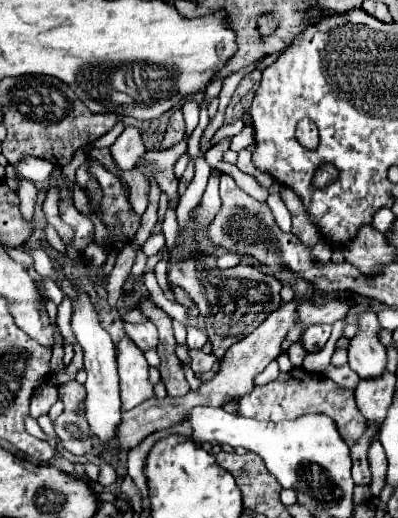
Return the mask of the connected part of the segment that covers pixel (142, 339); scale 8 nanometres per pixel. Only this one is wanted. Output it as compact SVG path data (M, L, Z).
M151 321L143 325L125 325L123 331L141 351L147 351L149 347L157 347L157 327Z

